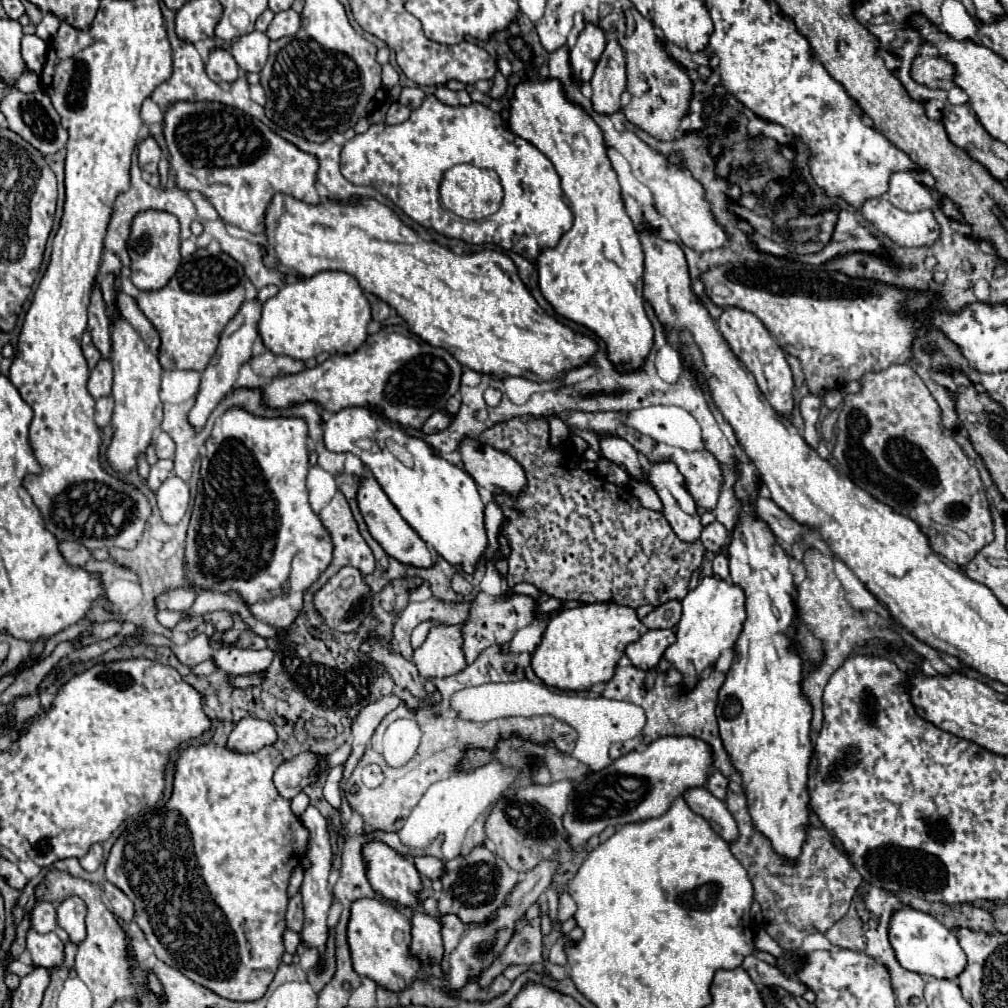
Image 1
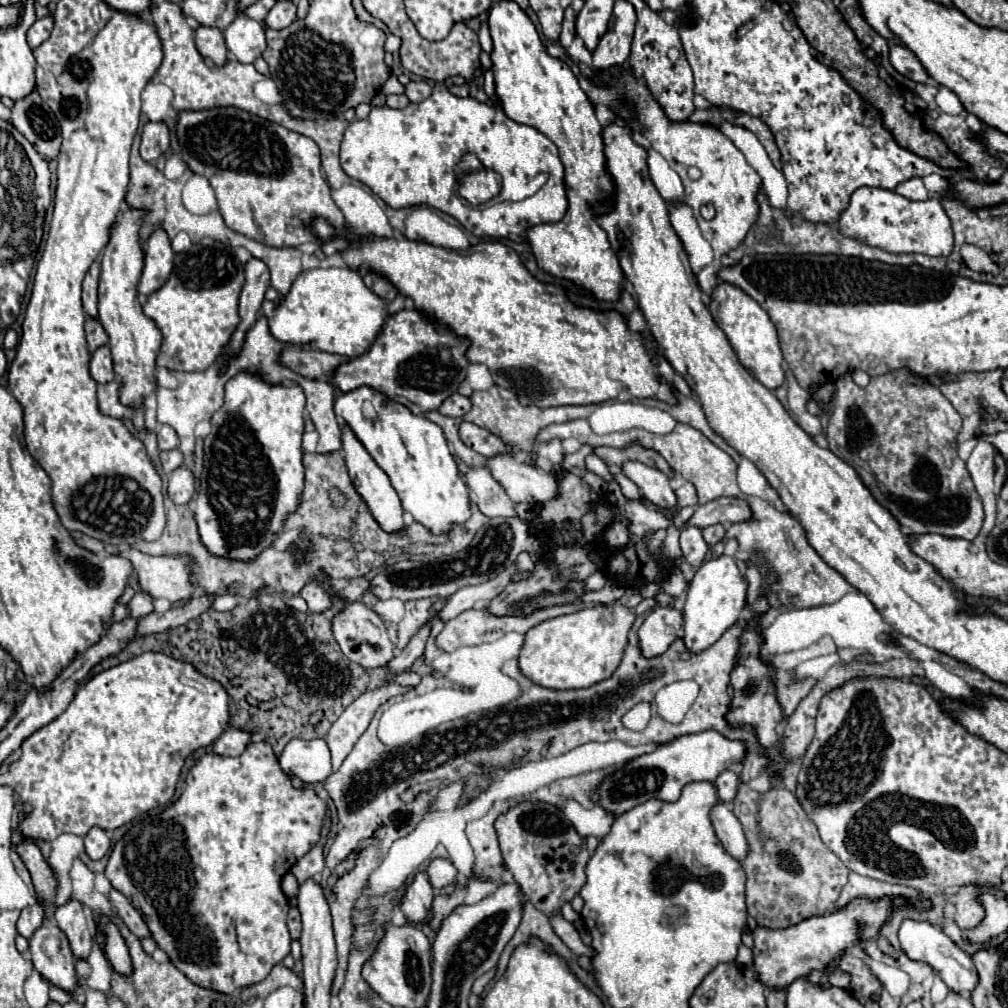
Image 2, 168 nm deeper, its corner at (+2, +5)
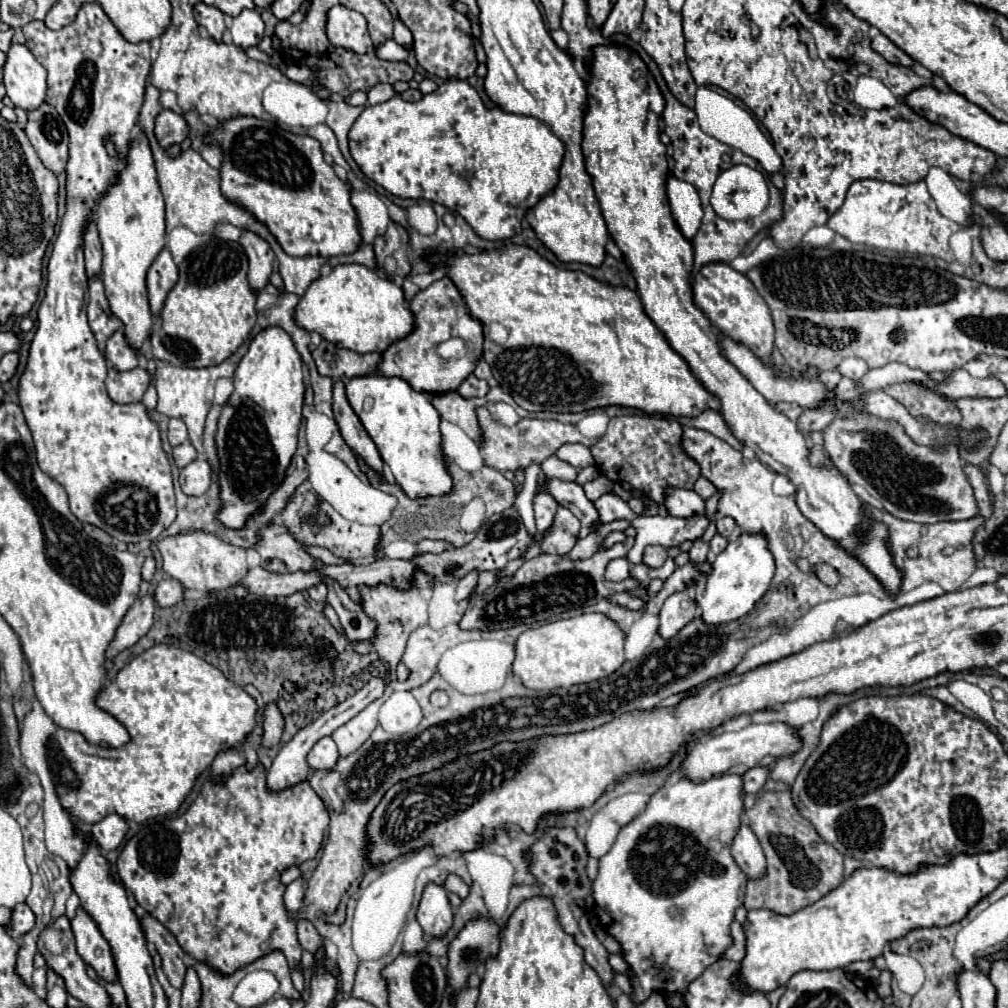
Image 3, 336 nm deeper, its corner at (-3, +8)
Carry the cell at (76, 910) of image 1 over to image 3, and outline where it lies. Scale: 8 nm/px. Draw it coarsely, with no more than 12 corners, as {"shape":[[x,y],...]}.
{"shape":[[71,919],[77,953],[101,979],[117,981],[115,959],[95,921]]}

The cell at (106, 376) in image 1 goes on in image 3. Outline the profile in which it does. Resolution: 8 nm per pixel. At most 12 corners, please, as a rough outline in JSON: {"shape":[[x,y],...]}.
{"shape":[[123,331],[109,337],[105,357],[117,371],[139,365]]}

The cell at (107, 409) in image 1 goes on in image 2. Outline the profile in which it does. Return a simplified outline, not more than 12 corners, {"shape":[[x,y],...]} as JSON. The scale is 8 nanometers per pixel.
{"shape":[[118,382],[98,386],[98,408],[104,416],[122,418],[130,408],[118,400]]}

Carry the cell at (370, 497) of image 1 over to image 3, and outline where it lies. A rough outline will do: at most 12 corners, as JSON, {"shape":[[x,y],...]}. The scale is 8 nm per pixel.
{"shape":[[333,383],[333,415],[339,431],[377,473],[383,461],[375,443],[345,397]]}

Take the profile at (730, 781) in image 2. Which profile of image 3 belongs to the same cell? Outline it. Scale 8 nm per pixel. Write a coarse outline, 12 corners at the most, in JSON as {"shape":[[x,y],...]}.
{"shape":[[755,767],[743,775],[745,793],[763,789],[769,769]]}

